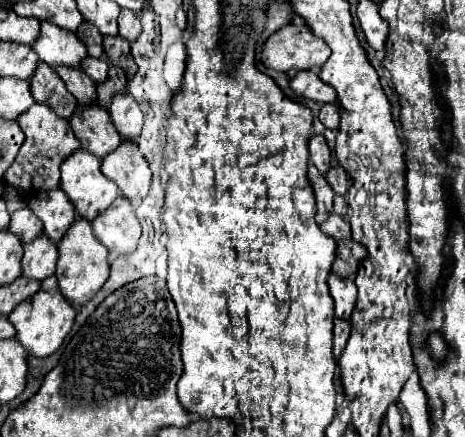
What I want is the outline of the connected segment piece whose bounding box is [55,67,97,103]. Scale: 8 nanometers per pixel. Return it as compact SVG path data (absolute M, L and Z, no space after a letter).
M57 67L55 69L57 75L63 79L65 87L75 95L77 101L81 103L89 103L89 101L95 101L97 99L97 93L95 93L95 83L77 67L77 69L69 69L69 67Z

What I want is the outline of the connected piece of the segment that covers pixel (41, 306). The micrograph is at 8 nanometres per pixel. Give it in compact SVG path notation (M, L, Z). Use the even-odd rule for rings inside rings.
M55 287L49 291L39 289L33 297L21 301L11 311L9 321L17 329L17 341L21 341L21 345L27 349L29 355L47 357L47 355L53 355L61 347L65 335L71 331L71 327L75 323L75 315L77 315L77 309L69 301L65 301L59 287Z

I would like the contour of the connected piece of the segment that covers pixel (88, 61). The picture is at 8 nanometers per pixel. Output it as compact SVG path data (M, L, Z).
M85 57L85 59L81 61L81 69L83 69L95 83L101 83L101 81L107 79L107 69L109 69L109 65L107 65L107 61L105 61L103 57L99 57L99 59L95 59L95 57Z

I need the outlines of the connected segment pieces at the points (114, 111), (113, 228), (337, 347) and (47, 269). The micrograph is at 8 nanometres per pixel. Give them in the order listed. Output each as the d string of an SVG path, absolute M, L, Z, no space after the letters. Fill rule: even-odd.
M119 91L113 95L113 101L109 105L113 123L119 131L119 135L123 139L131 139L137 141L141 127L143 127L143 113L137 105L137 101L133 99L133 95L129 91Z
M117 197L103 213L93 219L93 231L111 255L127 255L137 247L141 223L125 197Z
M335 319L335 327L333 327L333 357L335 359L339 359L339 355L343 353L349 333L351 333L351 323Z
M45 233L41 235L41 239L33 239L29 243L23 245L25 247L25 255L23 255L23 275L31 277L31 279L45 279L49 275L55 273L55 263L57 263L57 245L53 245L53 241L49 241L45 237Z

